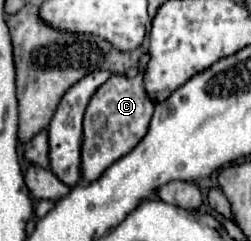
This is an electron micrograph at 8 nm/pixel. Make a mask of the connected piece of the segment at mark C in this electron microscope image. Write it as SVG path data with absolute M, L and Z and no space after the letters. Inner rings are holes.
M145 54L141 58L141 70L135 78L113 74L91 96L87 112L85 112L85 120L83 120L83 144L81 144L81 180L83 182L87 182L87 184L95 182L115 160L119 160L121 156L131 152L139 144L139 140L147 134L149 122L153 116L153 102L145 94L143 78L141 78L147 60L149 60L149 54ZM97 112L101 112L109 120L109 128L105 130L105 134L95 134L91 130L91 118Z

